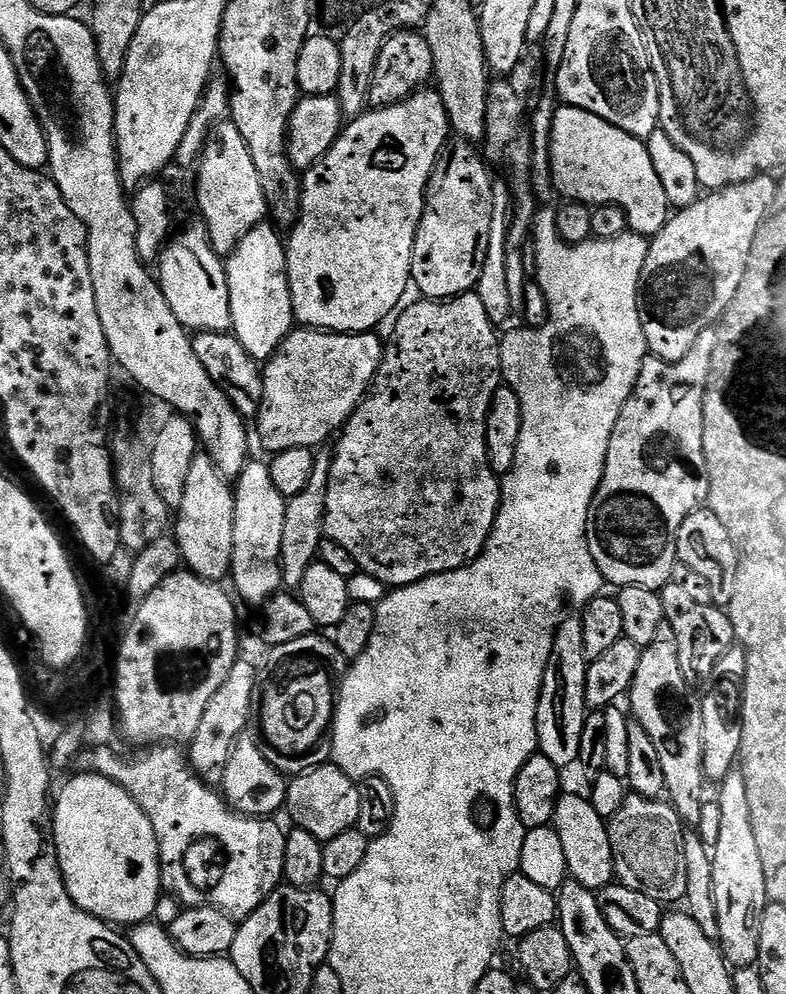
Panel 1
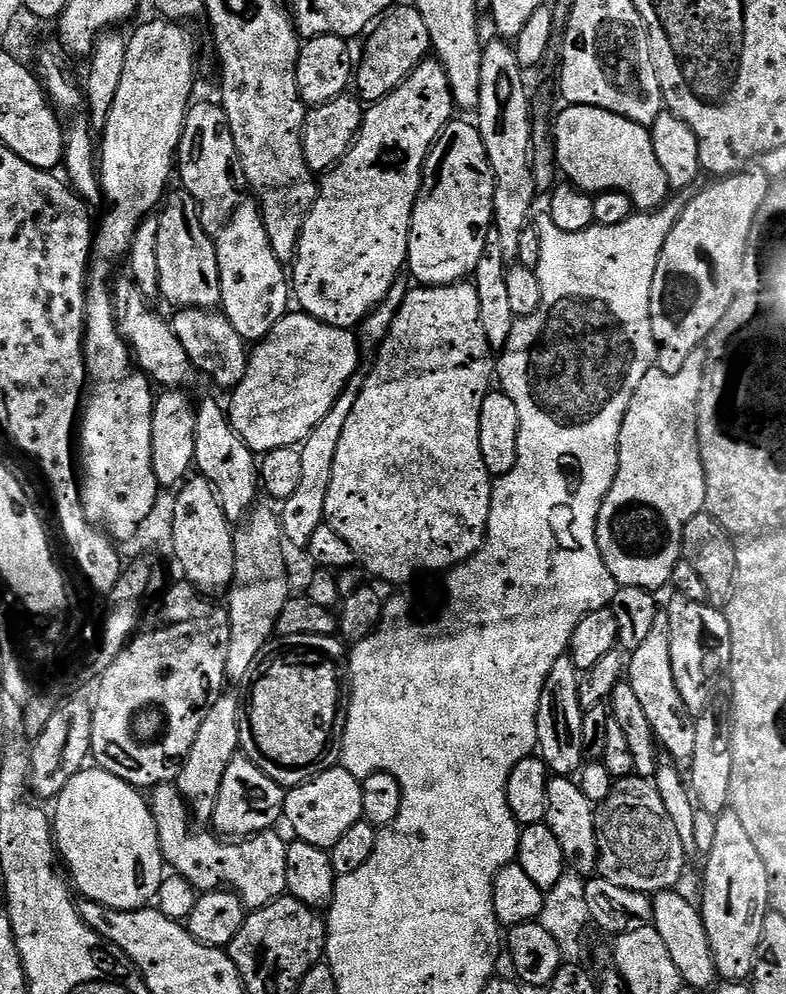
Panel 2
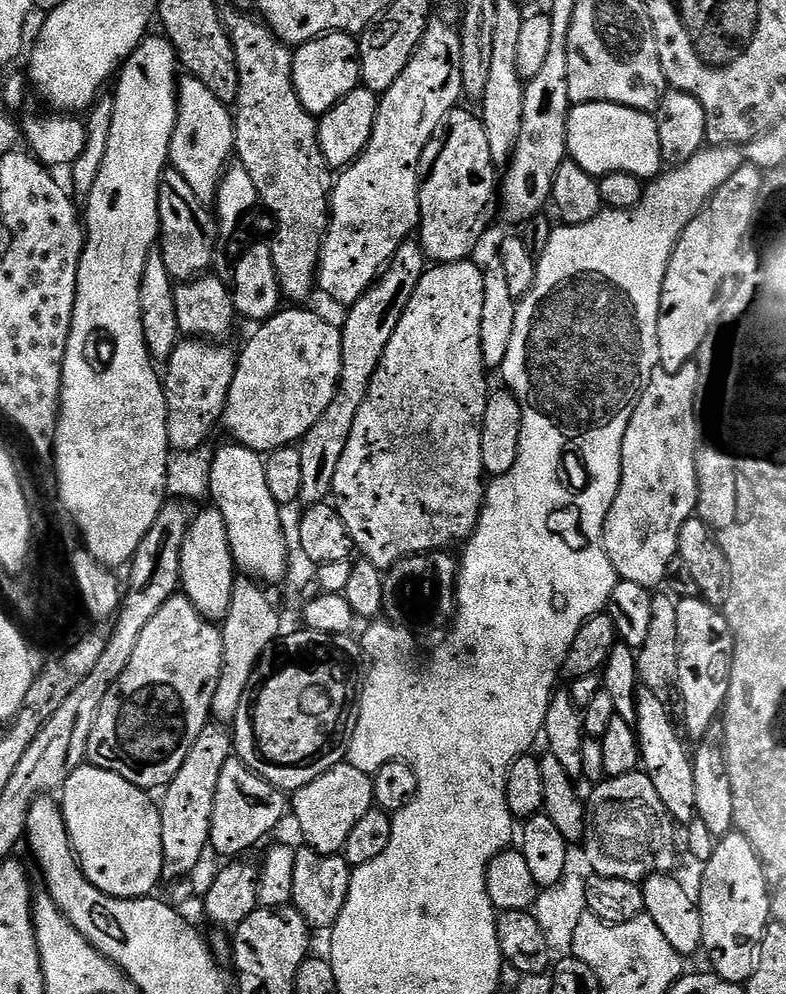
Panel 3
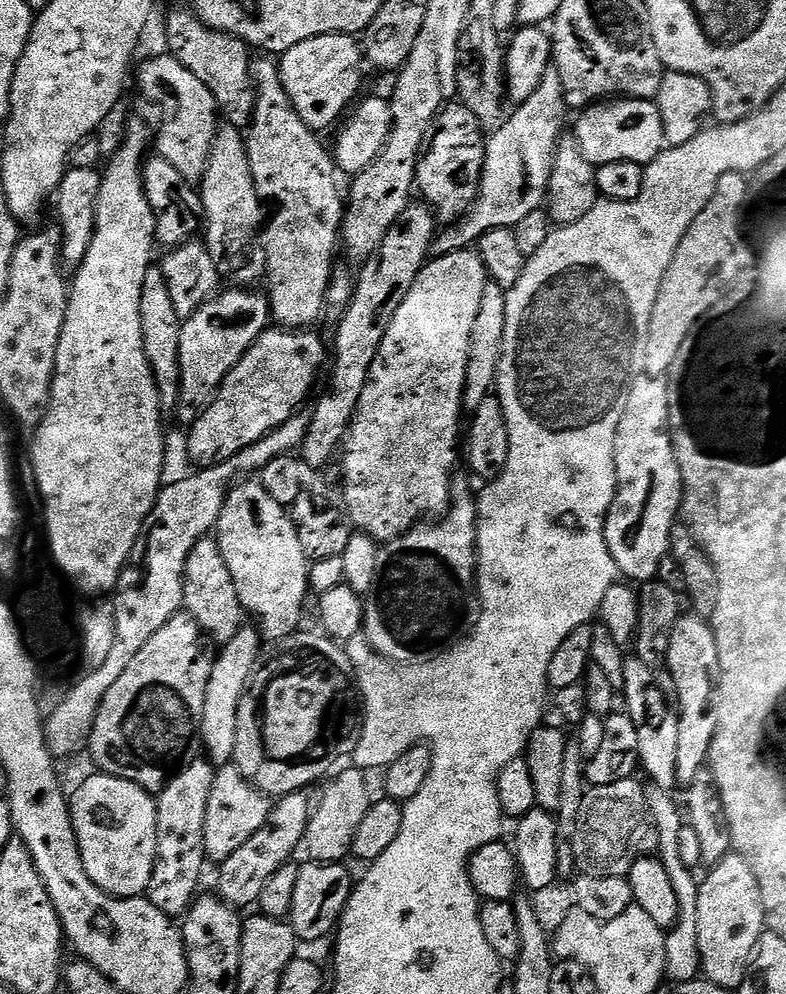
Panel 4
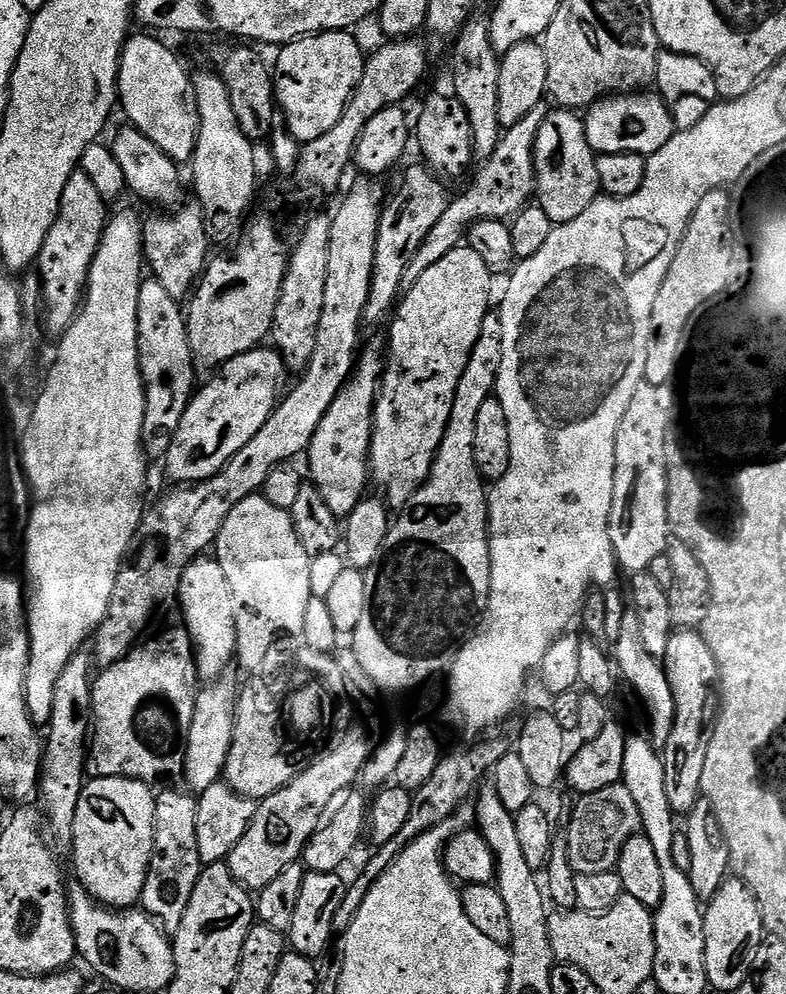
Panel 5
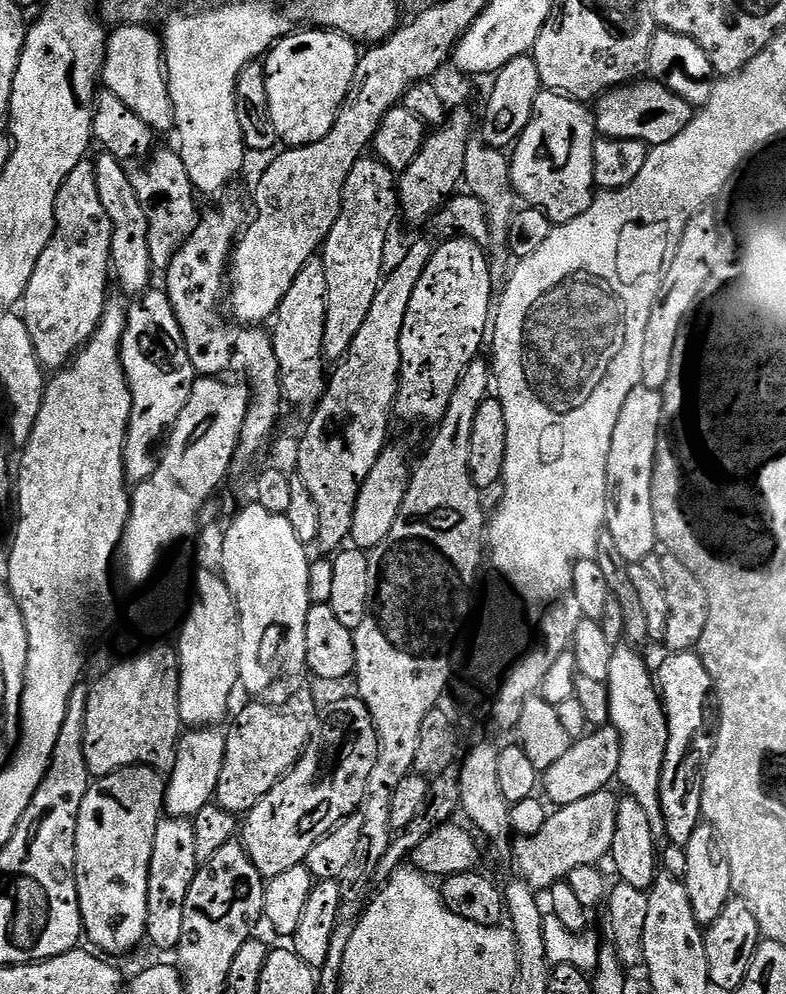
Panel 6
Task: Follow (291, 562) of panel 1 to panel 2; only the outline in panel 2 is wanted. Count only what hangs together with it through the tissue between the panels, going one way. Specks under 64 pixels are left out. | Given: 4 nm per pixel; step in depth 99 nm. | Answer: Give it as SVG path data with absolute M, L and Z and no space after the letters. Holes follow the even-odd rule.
M353 382L344 389L344 393L334 402L330 414L322 418L322 422L304 440L300 453L302 454L302 482L298 490L283 501L279 509L280 527L284 530L284 540L300 550L307 549L310 538L314 538L314 530L325 523L326 494L330 490L330 478L334 474L334 454L338 454L338 442L342 442L342 430L346 430L346 418L354 410L356 400L360 397L361 385Z

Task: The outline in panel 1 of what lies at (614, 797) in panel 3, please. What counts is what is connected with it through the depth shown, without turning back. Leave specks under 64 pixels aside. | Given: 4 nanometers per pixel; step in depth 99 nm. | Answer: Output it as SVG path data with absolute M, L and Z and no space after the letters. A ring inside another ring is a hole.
M635 794L629 795L628 800L622 806L622 810L618 810L618 814L612 816L612 819L608 821L608 833L610 834L612 857L616 866L616 880L619 883L625 884L630 890L638 890L638 894L646 894L646 898L654 898L661 906L676 906L683 901L684 895L686 894L686 842L684 841L686 825L680 819L680 816L676 813L671 803L665 802L663 799L647 800Z

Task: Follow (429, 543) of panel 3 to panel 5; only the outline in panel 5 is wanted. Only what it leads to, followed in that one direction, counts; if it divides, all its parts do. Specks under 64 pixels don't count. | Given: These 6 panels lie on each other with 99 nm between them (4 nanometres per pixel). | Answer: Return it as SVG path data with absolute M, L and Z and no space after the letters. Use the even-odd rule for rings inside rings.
M469 246L455 248L446 254L446 258L442 258L439 262L434 262L434 266L430 266L430 270L426 270L426 274L422 274L422 278L418 278L418 282L414 282L414 286L407 289L406 295L399 301L398 307L391 317L391 320L393 320L392 329L388 332L388 348L386 344L386 367L383 369L382 379L380 380L376 409L372 411L372 445L368 451L368 466L371 479L374 481L374 484L376 480L377 486L386 492L384 496L389 509L399 510L403 508L408 503L408 499L424 485L430 470L434 466L434 458L438 454L438 446L442 442L442 438L446 434L446 426L450 422L450 410L454 406L454 394L458 390L458 382L466 370L466 362L478 342L480 327L490 310L488 295L492 292L492 281L494 281L494 276L488 272L486 263L482 262L481 255L477 254Z

